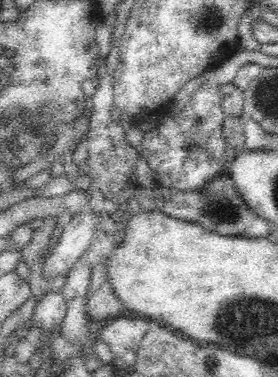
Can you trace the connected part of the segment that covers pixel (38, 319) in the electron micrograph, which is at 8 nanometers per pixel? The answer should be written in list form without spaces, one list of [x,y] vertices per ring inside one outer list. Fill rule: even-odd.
[[[61,291],[48,292],[44,297],[38,299],[32,317],[30,317],[30,320],[33,320],[31,324],[42,328],[48,334],[50,328],[60,325],[66,312],[67,303],[64,294]]]

